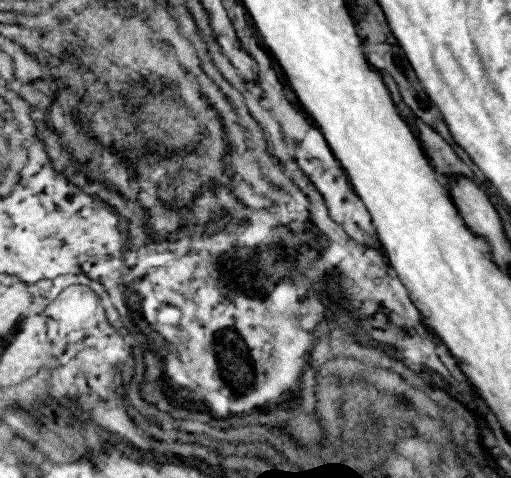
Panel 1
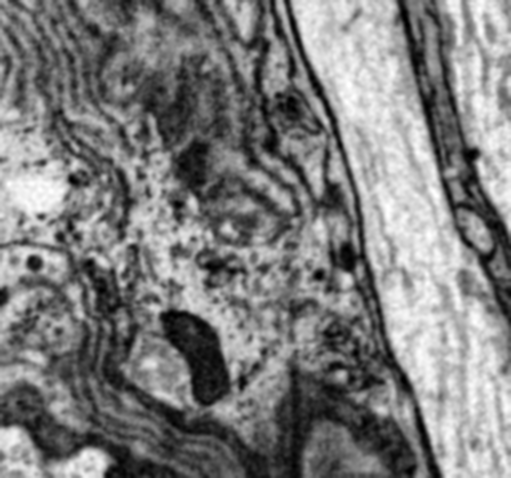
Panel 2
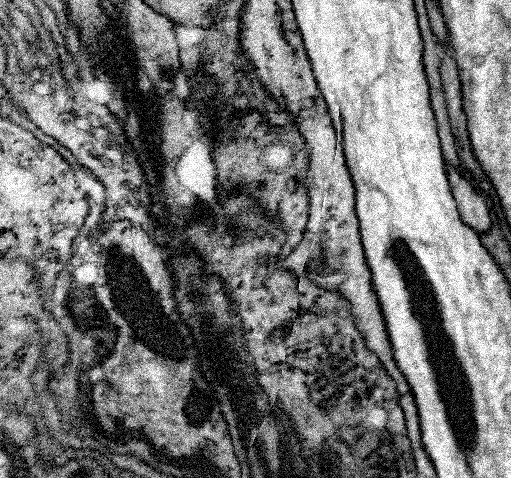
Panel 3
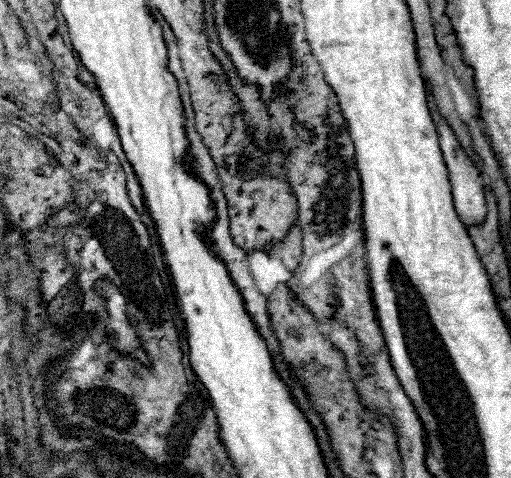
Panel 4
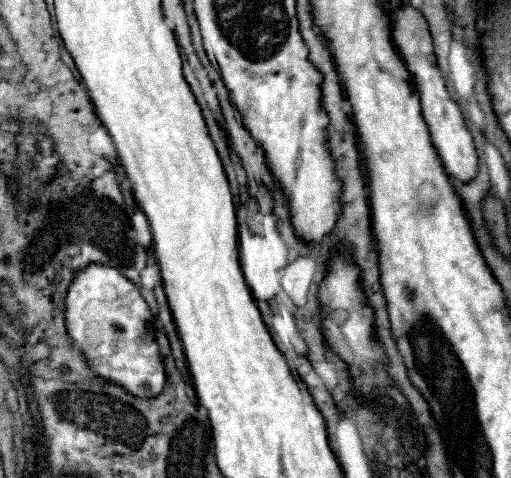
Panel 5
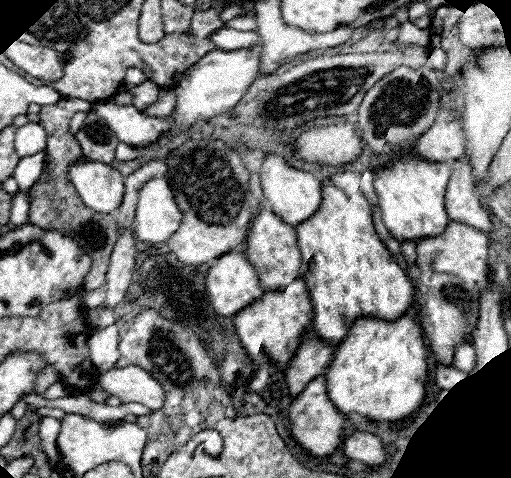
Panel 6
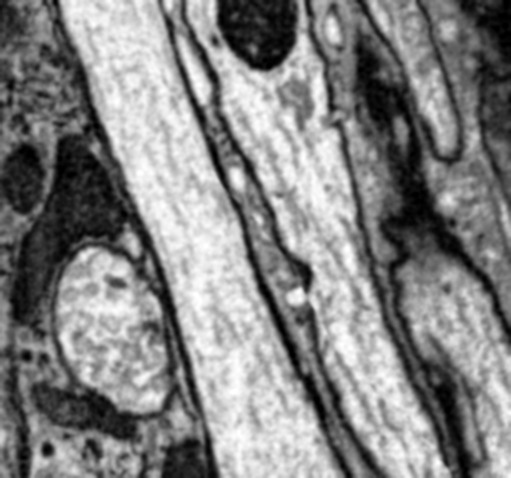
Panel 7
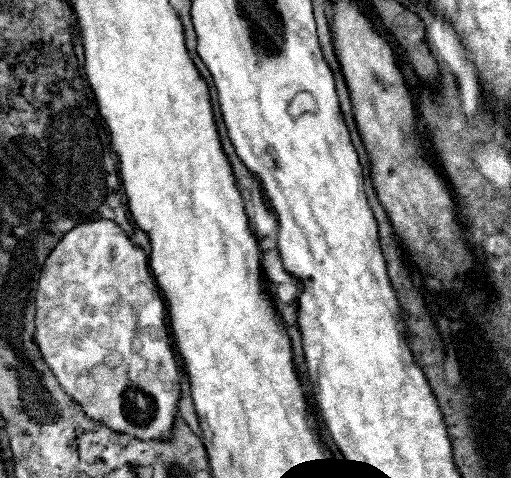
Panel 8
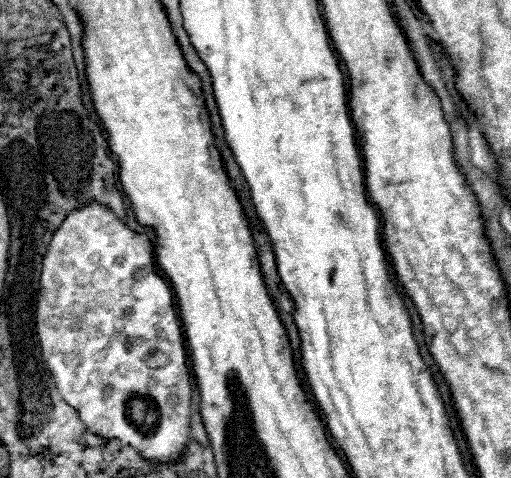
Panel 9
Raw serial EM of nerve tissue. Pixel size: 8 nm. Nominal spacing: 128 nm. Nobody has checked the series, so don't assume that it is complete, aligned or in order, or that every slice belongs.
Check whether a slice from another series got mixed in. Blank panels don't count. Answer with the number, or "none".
6

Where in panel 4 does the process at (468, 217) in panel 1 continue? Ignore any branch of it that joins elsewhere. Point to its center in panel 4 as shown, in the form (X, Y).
(469, 199)

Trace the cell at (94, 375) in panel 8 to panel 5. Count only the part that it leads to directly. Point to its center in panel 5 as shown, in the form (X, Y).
(108, 321)

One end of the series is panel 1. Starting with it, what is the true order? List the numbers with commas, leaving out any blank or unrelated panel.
1, 2, 3, 4, 5, 7, 8, 9

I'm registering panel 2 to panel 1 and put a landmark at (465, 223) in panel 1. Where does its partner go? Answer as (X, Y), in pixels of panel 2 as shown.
(467, 264)

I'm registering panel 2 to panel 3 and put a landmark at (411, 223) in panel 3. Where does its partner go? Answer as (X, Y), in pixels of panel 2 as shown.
(412, 229)

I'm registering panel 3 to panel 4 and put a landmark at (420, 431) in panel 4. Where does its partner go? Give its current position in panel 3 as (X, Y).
(421, 422)

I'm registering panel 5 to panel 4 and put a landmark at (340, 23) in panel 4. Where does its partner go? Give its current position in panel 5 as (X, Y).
(333, 9)

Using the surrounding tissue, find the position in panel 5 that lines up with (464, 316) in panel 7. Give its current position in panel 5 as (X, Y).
(466, 314)

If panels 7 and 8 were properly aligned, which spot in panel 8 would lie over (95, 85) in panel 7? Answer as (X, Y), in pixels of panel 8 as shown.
(97, 70)

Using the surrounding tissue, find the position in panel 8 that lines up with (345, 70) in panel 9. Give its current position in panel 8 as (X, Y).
(340, 76)

